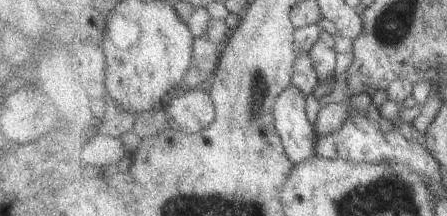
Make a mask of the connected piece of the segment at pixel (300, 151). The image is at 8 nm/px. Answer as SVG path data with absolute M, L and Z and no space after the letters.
M292 84L275 105L279 134L295 165L318 154L319 134L316 124L307 118L307 100L307 94Z

